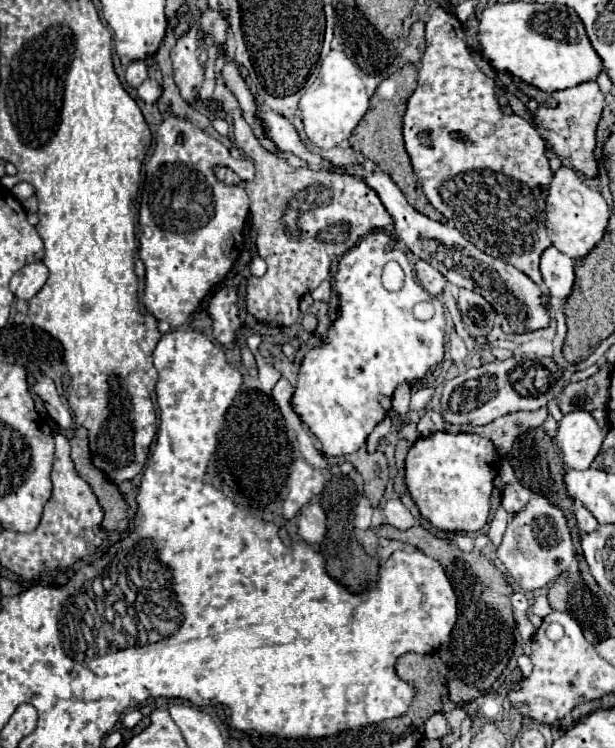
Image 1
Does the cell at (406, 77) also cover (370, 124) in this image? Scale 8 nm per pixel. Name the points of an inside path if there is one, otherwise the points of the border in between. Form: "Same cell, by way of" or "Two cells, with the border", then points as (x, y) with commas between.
Same cell, by way of (388, 111)

